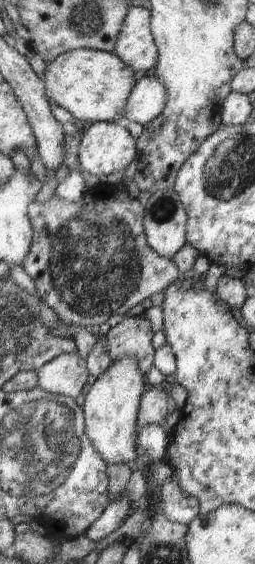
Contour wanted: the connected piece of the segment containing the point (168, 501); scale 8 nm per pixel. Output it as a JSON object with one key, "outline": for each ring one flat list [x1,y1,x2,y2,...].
{"outline":[[174,474,170,475,170,479,160,489,160,499,162,499,164,517,172,523,188,526,199,515,198,499,186,495,180,489]]}

